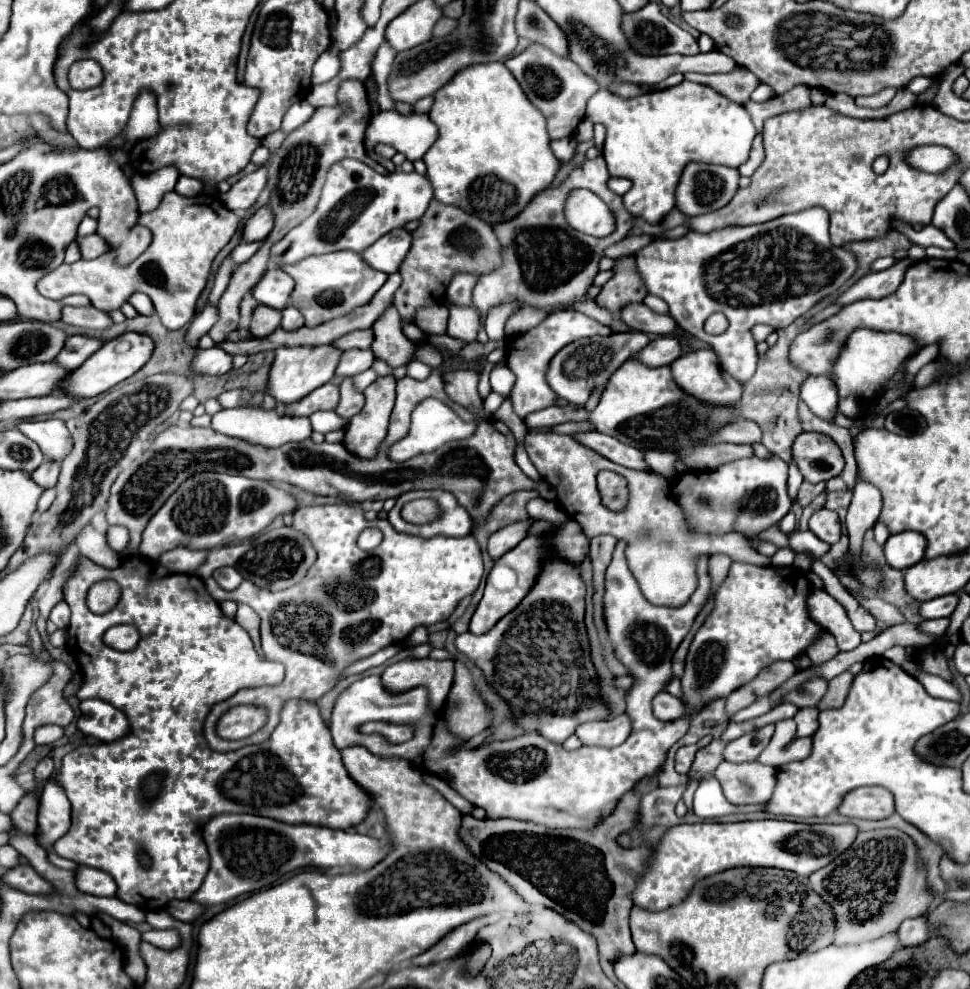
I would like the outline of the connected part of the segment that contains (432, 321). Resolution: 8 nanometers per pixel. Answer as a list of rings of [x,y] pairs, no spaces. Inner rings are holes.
[[[437,304],[437,306],[421,308],[417,312],[415,324],[423,332],[429,332],[429,334],[445,334],[445,330],[447,330],[447,318],[449,318],[449,310],[443,304]]]

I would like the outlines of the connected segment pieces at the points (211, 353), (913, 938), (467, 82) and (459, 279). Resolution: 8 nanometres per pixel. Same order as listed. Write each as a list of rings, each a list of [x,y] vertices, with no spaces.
[[[213,346],[209,350],[199,350],[193,360],[193,370],[199,374],[225,374],[233,366],[233,356]]]
[[[925,916],[905,920],[899,926],[897,934],[899,934],[899,940],[903,946],[919,946],[921,942],[927,942],[931,938],[931,930],[929,930]]]
[[[503,62],[475,64],[461,70],[447,86],[437,90],[429,118],[437,124],[439,138],[427,150],[423,162],[427,164],[427,176],[435,188],[435,198],[443,204],[457,206],[491,226],[515,218],[535,194],[553,184],[559,172],[561,162],[549,146],[551,140],[545,128],[545,116],[525,98],[521,86]]]
[[[473,274],[453,276],[453,280],[445,292],[445,300],[453,306],[471,306],[471,292],[473,292],[475,284],[477,284],[477,278]]]

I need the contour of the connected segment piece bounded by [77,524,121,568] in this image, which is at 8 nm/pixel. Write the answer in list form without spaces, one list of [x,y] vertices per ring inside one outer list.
[[[87,524],[79,536],[77,536],[77,546],[79,546],[79,554],[85,558],[91,558],[93,562],[97,562],[99,566],[105,568],[117,568],[121,564],[117,552],[107,544],[105,532],[97,530],[95,526]]]

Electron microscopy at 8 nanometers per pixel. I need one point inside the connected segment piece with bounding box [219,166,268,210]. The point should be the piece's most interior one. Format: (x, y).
(243, 194)

